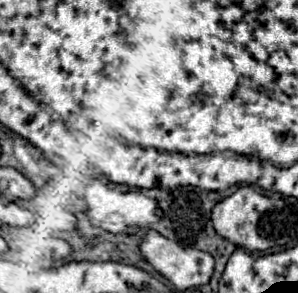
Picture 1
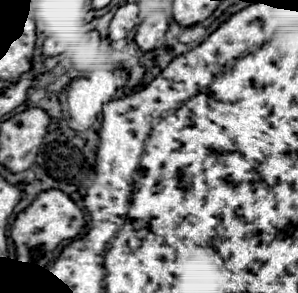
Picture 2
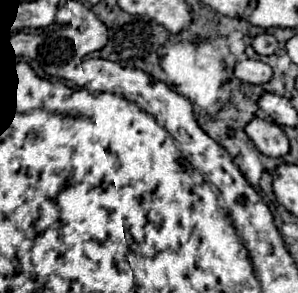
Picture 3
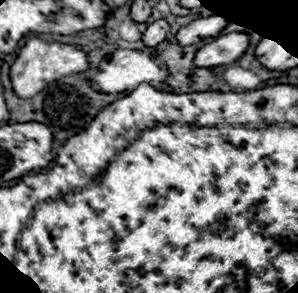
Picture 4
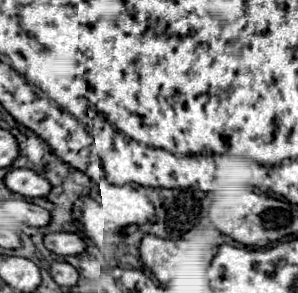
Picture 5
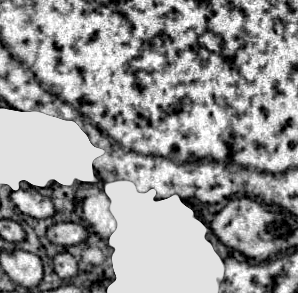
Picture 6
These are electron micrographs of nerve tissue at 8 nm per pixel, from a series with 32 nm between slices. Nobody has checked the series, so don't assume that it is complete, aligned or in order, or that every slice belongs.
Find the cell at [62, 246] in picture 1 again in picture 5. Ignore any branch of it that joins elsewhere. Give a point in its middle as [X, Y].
[65, 275]

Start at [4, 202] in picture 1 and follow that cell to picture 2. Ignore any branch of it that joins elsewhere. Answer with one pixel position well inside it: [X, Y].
[120, 27]

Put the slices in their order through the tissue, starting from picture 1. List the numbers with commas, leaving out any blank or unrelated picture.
1, 3, 4, 5, 6, 2

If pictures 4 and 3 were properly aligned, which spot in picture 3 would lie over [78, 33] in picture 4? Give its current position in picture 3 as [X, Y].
[201, 2]

